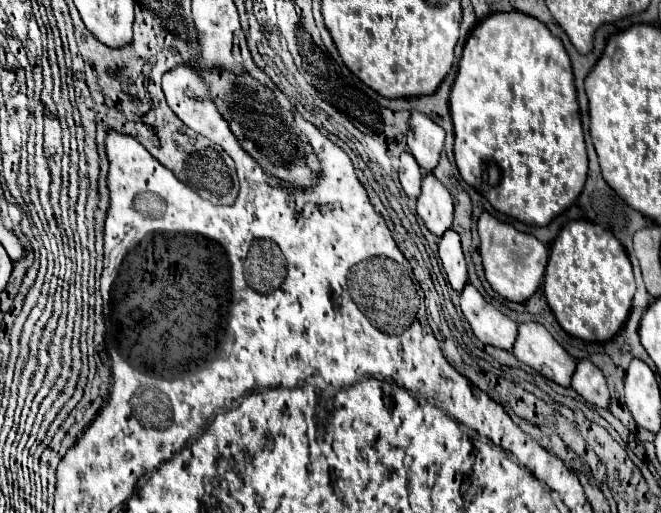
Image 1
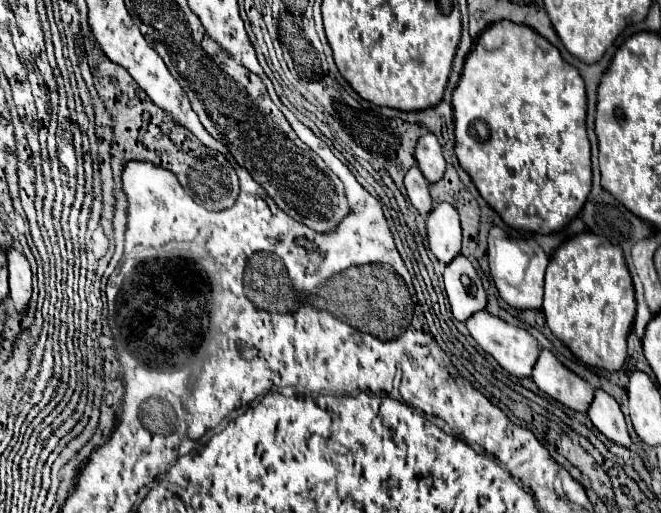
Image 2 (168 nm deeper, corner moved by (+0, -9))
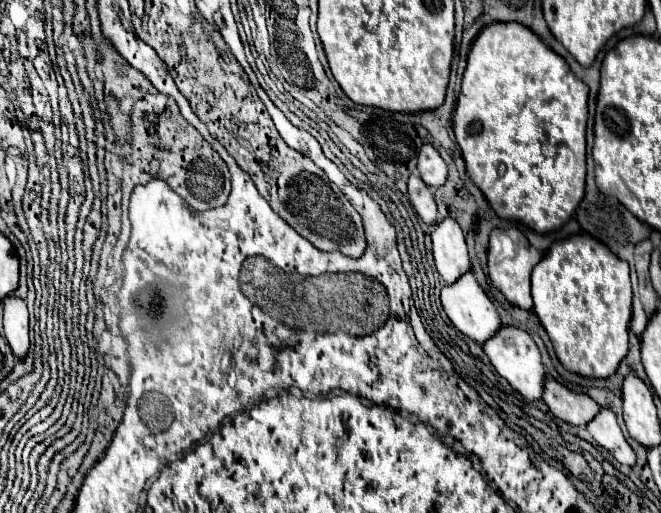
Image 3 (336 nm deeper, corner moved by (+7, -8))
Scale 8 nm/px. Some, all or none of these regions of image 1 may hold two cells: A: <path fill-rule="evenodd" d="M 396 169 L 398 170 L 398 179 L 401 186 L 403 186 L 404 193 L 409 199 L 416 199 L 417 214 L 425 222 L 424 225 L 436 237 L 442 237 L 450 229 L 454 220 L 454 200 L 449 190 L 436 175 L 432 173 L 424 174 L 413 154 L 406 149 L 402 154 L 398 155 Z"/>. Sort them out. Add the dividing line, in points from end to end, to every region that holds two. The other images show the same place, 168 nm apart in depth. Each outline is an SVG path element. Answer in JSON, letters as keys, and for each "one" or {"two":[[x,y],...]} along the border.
{"A":{"two":[[425,174],[420,179],[420,194],[415,198]]}}

